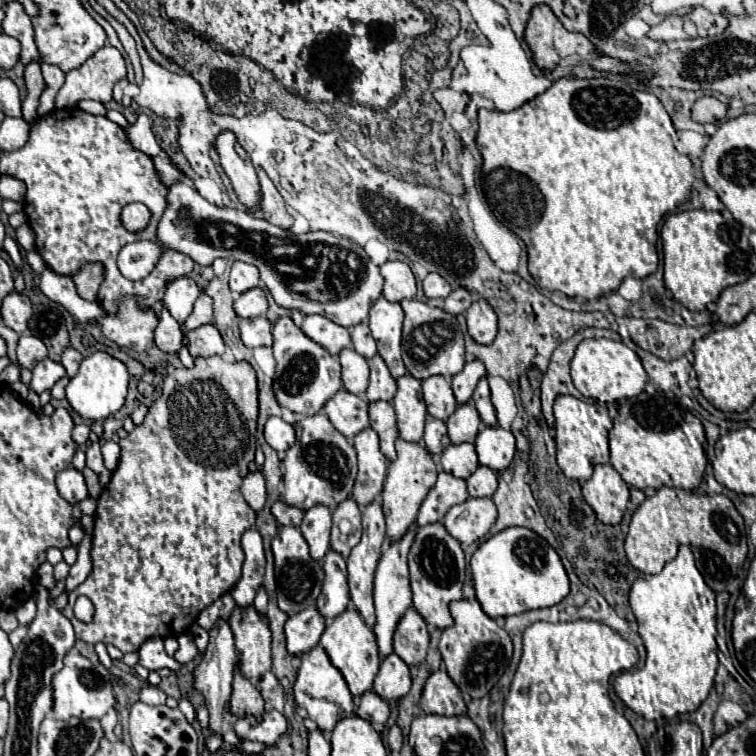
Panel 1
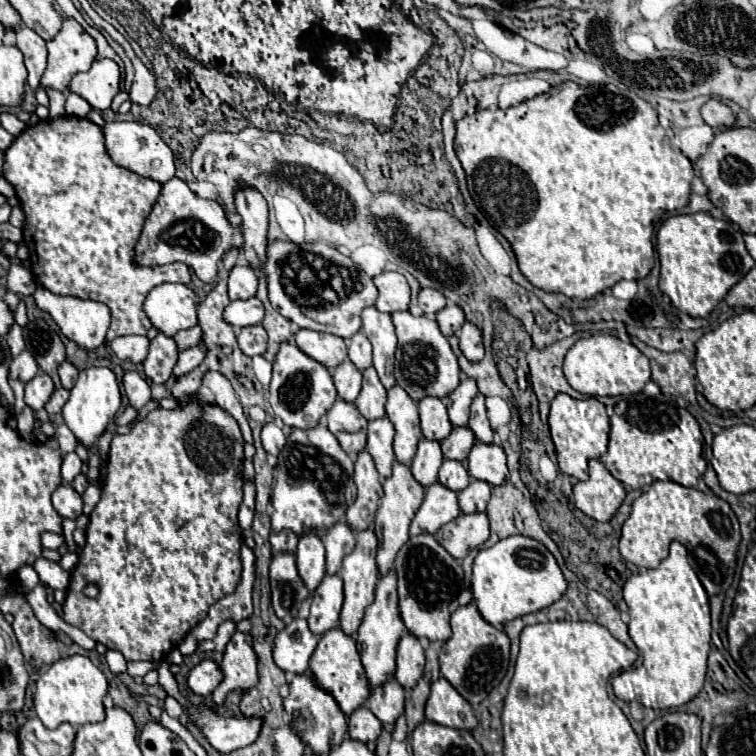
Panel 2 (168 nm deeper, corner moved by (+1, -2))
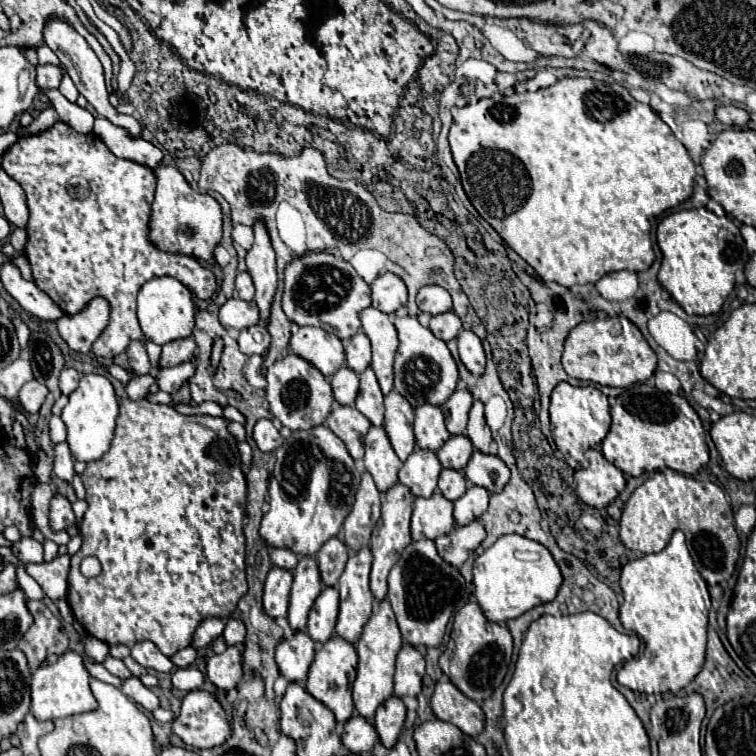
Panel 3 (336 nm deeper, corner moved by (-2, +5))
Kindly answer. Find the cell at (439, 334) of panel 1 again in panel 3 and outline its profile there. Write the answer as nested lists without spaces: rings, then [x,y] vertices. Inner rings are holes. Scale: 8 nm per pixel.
[[[393,315],[395,329],[399,333],[399,349],[395,359],[395,389],[413,405],[423,403],[443,405],[455,391],[459,381],[457,363],[443,339],[435,337],[429,327],[423,327],[417,317],[397,317]]]

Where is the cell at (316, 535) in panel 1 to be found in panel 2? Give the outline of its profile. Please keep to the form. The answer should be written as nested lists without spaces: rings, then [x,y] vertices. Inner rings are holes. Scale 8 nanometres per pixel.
[[[304,532],[296,550],[296,568],[306,588],[310,588],[308,598],[312,598],[316,586],[322,582],[326,574],[324,566],[326,566],[326,552],[320,536],[316,532]]]

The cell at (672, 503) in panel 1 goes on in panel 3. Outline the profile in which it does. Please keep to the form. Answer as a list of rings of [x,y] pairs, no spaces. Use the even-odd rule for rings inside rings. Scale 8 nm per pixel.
[[[671,469],[653,472],[625,503],[619,529],[621,541],[627,549],[647,555],[665,549],[671,533],[681,529],[687,537],[695,567],[707,585],[723,583],[733,575],[739,559],[739,535],[727,497],[724,489],[715,483],[709,483],[709,491],[705,491],[701,481],[681,472]]]

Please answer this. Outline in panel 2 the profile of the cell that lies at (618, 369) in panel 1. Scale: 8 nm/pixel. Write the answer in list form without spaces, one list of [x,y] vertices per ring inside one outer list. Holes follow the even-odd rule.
[[[612,334],[580,338],[564,358],[564,376],[580,394],[588,396],[622,396],[640,392],[650,380],[650,362],[630,342],[622,342]]]

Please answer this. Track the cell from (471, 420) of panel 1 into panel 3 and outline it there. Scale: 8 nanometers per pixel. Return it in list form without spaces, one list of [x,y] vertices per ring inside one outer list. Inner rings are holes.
[[[453,435],[445,445],[437,451],[437,457],[443,467],[449,469],[463,469],[473,453],[473,443],[469,441],[467,435]]]

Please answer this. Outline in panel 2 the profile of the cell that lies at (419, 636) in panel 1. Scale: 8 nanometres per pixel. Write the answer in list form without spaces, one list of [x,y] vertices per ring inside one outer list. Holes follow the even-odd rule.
[[[406,632],[398,644],[398,658],[396,658],[396,680],[402,688],[410,690],[422,678],[424,672],[424,650],[410,632]]]

